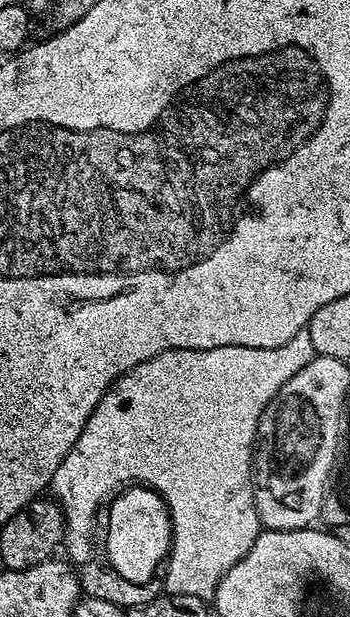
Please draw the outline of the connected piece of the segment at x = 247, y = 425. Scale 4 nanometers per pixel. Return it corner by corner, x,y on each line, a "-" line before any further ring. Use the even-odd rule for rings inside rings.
304,331
293,335
293,339
289,339
289,343
281,343
281,347
213,347
212,349
170,349
165,351
161,355
157,355
153,359
149,359
145,363
141,363
137,367
133,367
125,375
121,375
117,380
107,388
107,393
101,399
101,403
97,403
97,407
93,411
93,415
89,415
89,423
85,423
85,431
81,431
81,435
77,439
75,446
69,451
69,455
65,455
65,459
61,459
61,467
57,467
57,471
53,475
49,489
52,493
54,500
58,501
59,506
63,508
63,518
67,524
67,528
63,531
63,544
64,550
71,549
75,545
75,533
73,529
83,529
86,525
91,525
95,521
95,512
98,511
99,505
106,506
108,502
112,500
124,488
125,483
142,483
144,486
148,486
155,490
167,502
167,508
170,510
171,515
171,531
173,534
173,540
169,552
169,560
166,562
165,571
167,567
167,577
162,578
164,590
168,594
180,593
181,595
197,595
204,599
214,598
217,587
221,583
225,574
239,562
245,554
249,551
249,547
253,547
253,543
261,532
261,526
259,523
259,516
257,515
257,507
255,506
255,486
253,484
253,446
257,441
257,434
259,431
259,420
261,415
265,411
265,407
269,407
269,403
273,399
273,395
277,395
277,391
281,391
281,387
285,383
289,383
289,379
293,379
293,375
297,375
297,371
301,371
301,367
305,367
316,356
315,348
313,347
313,339
309,339
309,335

